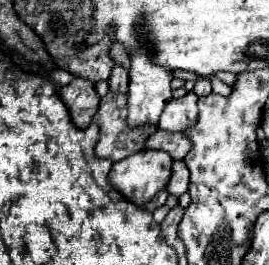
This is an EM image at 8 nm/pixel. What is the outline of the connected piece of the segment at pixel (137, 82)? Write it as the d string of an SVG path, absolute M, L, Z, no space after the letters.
M134 54L130 66L130 92L128 92L128 118L130 128L158 126L164 106L172 100L170 80L172 72L146 62L142 54Z

